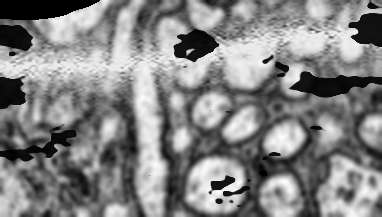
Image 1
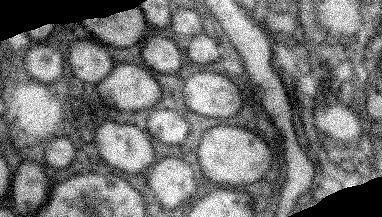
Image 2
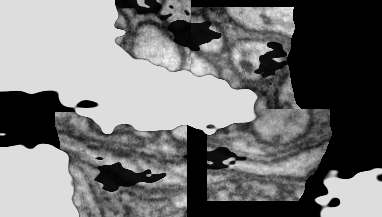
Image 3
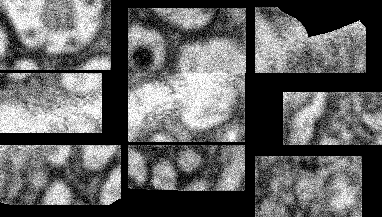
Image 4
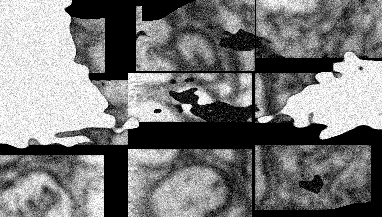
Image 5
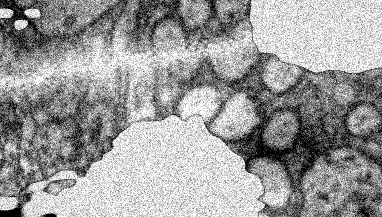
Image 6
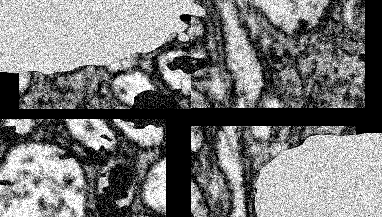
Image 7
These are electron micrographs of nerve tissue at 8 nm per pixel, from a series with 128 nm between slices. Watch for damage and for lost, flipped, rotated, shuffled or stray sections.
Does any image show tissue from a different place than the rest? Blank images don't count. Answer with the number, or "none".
none

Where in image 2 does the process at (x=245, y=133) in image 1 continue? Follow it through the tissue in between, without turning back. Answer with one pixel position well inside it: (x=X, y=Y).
(x=170, y=129)

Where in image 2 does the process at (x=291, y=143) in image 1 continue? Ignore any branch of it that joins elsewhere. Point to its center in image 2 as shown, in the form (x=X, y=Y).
(x=128, y=149)

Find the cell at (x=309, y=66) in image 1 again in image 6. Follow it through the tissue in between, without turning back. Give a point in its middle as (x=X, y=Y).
(x=280, y=75)

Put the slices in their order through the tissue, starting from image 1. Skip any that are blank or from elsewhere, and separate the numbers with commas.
1, 5, 6, 3, 7, 4, 2

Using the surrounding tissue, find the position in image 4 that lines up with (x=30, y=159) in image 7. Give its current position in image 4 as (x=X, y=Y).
(x=37, y=31)

